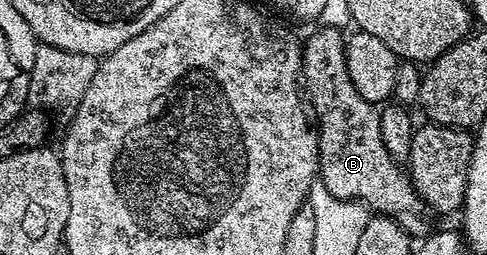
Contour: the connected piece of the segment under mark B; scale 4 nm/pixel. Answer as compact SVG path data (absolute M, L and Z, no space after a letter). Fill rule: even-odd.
M318 29L304 41L301 80L316 122L320 183L343 203L361 203L375 214L390 217L411 239L426 237L432 229L431 214L409 176L389 158L380 135L379 110L356 91L348 75L344 33Z

